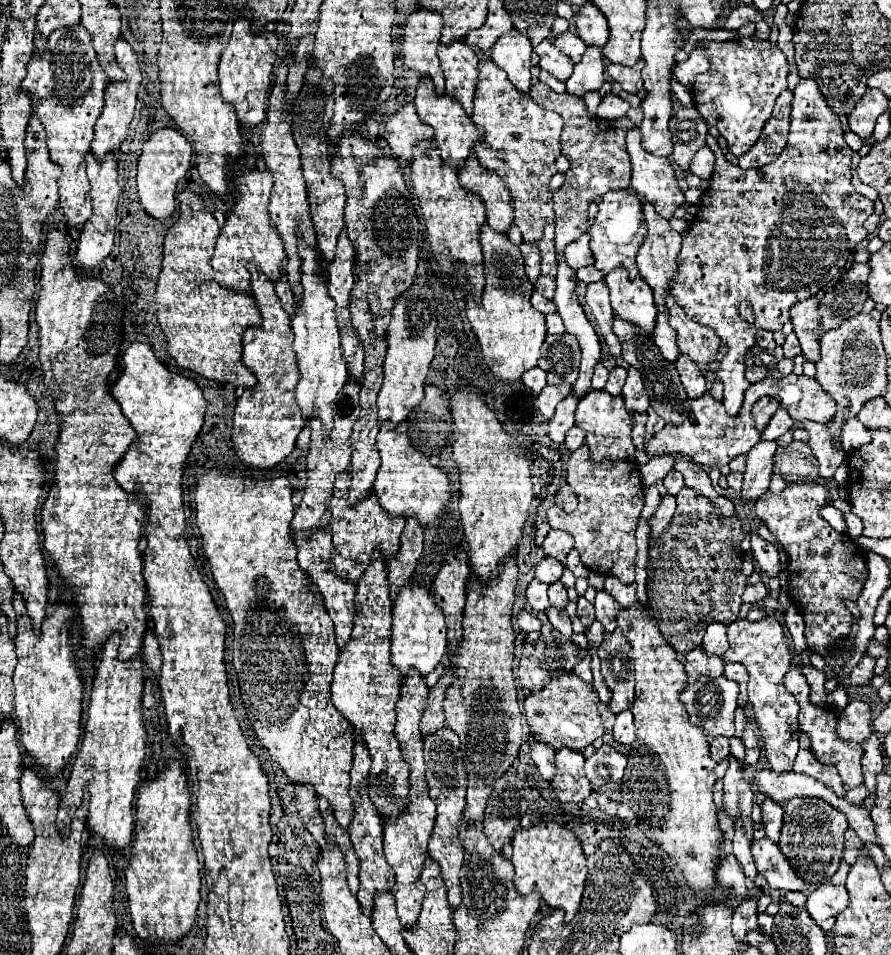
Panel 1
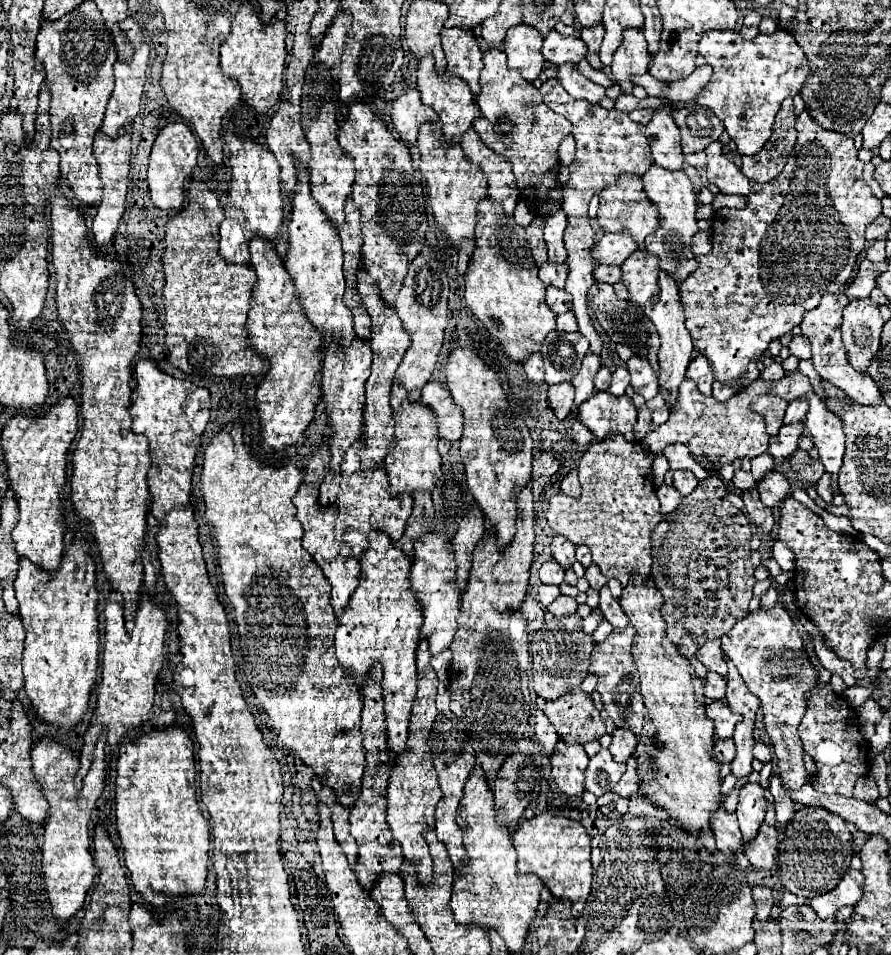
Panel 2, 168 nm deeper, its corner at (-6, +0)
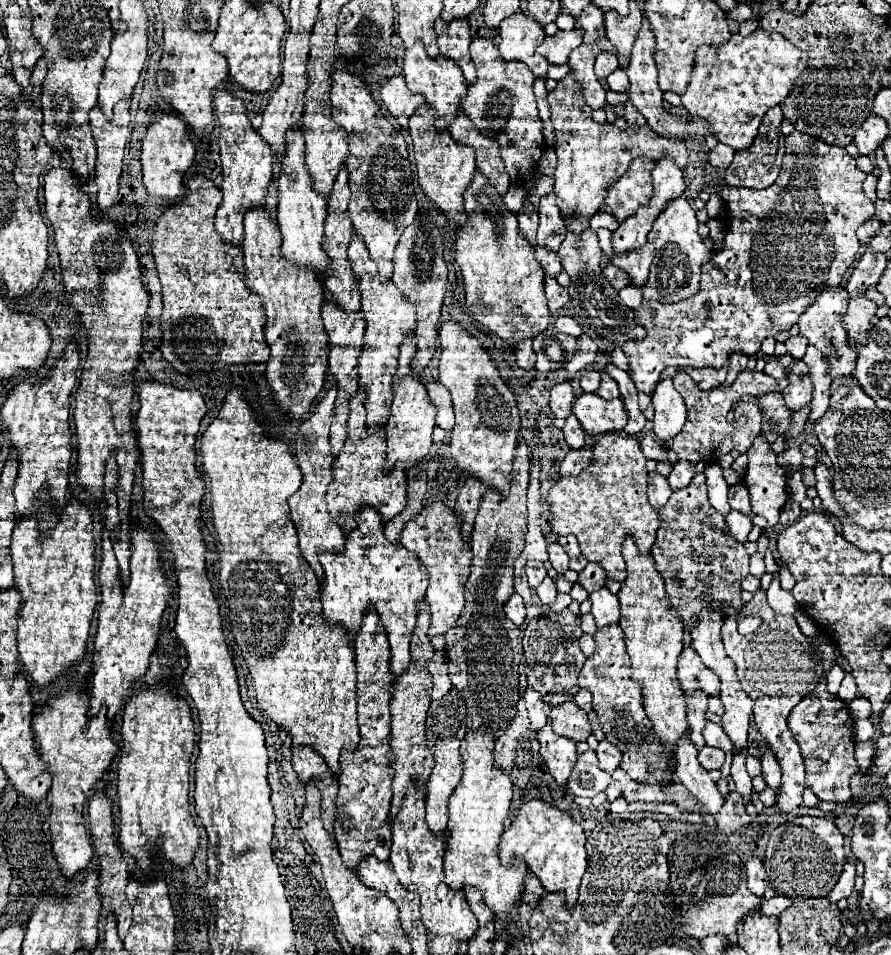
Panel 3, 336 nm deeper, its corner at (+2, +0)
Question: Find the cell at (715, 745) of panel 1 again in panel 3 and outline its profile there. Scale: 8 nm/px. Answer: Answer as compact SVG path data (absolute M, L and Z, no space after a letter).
M703 747L699 751L699 763L707 769L707 771L713 771L713 769L721 769L725 761L725 753L721 749L713 749L713 747Z

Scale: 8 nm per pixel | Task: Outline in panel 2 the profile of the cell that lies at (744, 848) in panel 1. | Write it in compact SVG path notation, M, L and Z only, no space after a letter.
M747 783L745 787L739 789L739 803L735 813L745 843L751 843L757 837L765 811L767 811L767 801L763 797L763 787L759 783Z

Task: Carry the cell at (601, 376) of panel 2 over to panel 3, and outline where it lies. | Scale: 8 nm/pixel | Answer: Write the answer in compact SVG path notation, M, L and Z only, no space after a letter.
M589 371L589 373L583 373L581 381L579 381L581 389L583 391L589 391L589 393L595 393L599 389L599 373L597 371Z

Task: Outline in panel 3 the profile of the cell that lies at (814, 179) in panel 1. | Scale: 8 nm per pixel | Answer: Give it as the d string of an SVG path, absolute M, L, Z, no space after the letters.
M793 131L785 139L785 145L787 161L779 171L777 183L761 191L733 189L727 185L719 191L733 217L727 221L723 251L715 253L713 259L703 265L701 289L697 295L675 305L659 305L643 299L637 311L633 311L637 325L645 327L647 335L639 341L627 341L621 349L627 355L637 391L651 393L659 375L669 365L717 369L729 359L731 351L743 351L745 355L757 353L765 337L791 329L807 305L811 305L825 287L843 283L845 273L855 263L859 251L855 231L875 213L873 203L861 189L867 175L843 147L825 145L825 141L817 141L805 133Z

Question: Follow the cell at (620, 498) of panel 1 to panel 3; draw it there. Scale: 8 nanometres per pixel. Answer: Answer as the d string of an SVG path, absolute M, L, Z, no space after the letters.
M605 433L595 449L593 463L577 477L561 477L547 495L551 511L553 535L573 533L579 541L581 555L587 561L599 563L609 579L625 581L625 561L621 545L631 533L641 551L649 551L659 529L659 513L647 501L647 469L645 455L639 449L639 439L623 433Z

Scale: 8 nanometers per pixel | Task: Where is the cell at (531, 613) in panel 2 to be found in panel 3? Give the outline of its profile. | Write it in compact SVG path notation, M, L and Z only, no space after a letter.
M513 593L511 599L507 601L505 605L505 615L515 623L515 625L521 625L525 621L525 605L523 605L523 599L519 593Z

